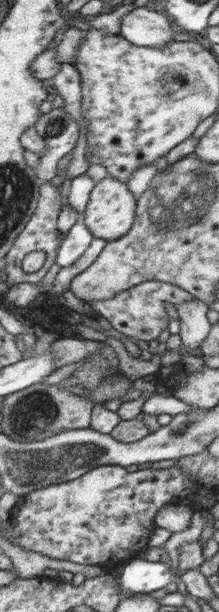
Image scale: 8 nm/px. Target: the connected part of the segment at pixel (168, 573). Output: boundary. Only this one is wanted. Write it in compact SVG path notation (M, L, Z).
M135 558L123 564L121 573L119 573L119 586L125 592L147 594L165 587L170 582L177 584L179 577L167 563Z

